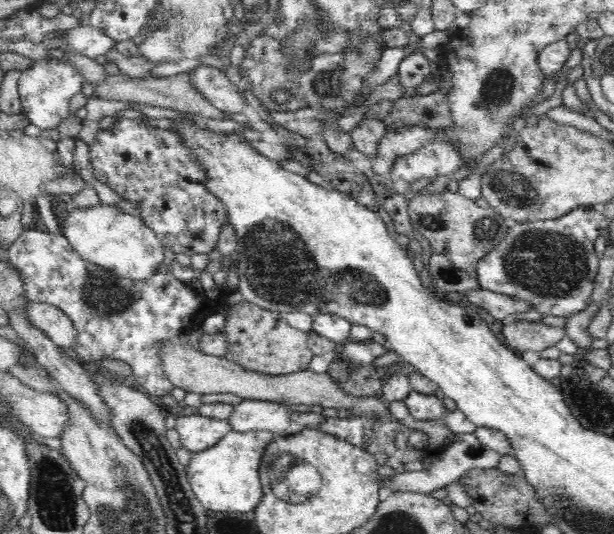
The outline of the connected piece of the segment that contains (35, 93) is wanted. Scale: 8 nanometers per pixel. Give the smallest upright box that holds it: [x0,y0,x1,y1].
[19,57,85,130]

